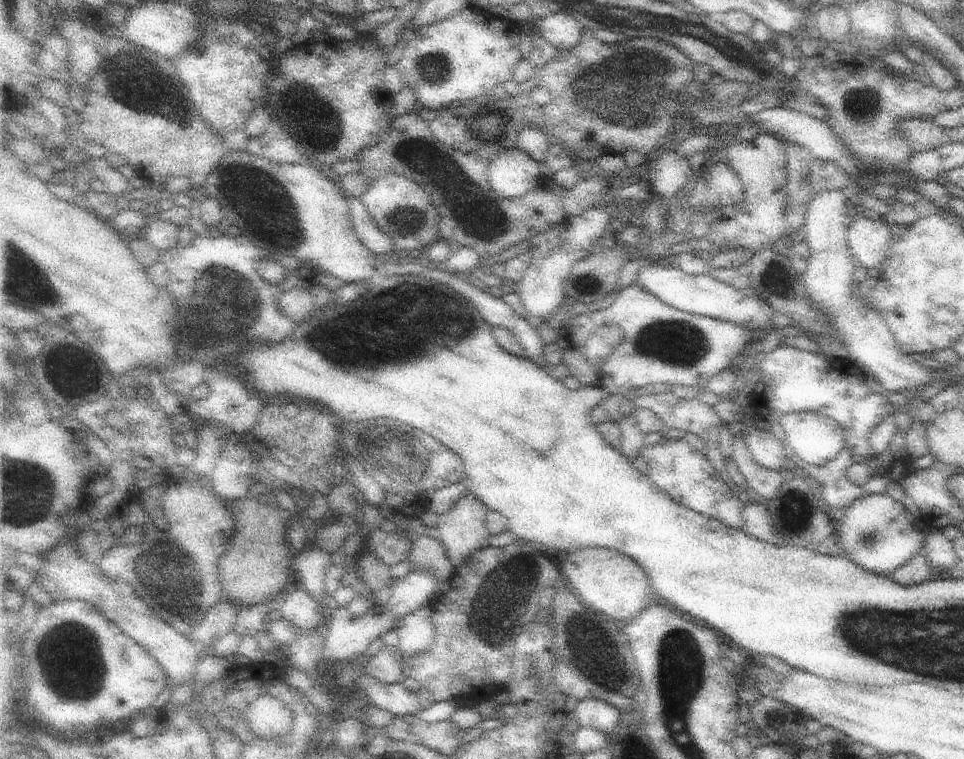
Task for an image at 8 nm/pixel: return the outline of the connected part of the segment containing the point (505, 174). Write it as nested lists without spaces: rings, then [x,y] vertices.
[[[518,147],[498,152],[489,159],[488,182],[502,198],[523,197],[541,181],[545,170]]]

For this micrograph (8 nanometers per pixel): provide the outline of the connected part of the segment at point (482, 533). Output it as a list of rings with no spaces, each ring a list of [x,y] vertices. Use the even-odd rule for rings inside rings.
[[[466,489],[462,498],[456,502],[456,505],[446,512],[438,515],[439,533],[441,534],[441,541],[446,549],[446,554],[450,557],[450,560],[456,570],[462,568],[462,564],[480,548],[490,547],[488,545],[490,532],[486,528],[486,517],[489,509],[478,498],[474,496],[470,490]]]

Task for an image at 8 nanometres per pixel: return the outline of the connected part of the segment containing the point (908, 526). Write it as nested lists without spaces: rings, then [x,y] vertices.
[[[874,493],[854,500],[846,516],[835,525],[836,541],[843,549],[843,554],[862,568],[880,576],[889,576],[924,551],[927,529],[919,518],[888,493]]]

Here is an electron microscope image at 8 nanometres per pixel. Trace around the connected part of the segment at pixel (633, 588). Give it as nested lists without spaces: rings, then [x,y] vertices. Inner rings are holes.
[[[586,547],[567,554],[562,568],[568,580],[590,602],[591,610],[610,616],[620,626],[640,616],[656,597],[651,578],[631,556],[608,547]]]

